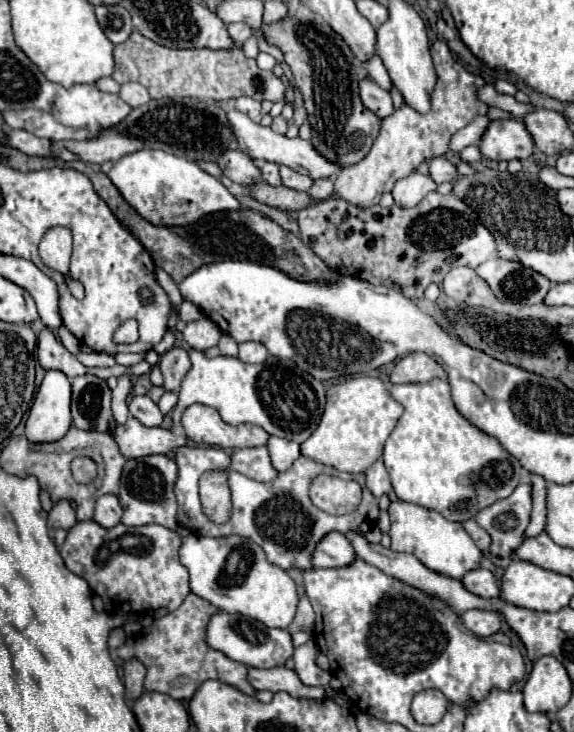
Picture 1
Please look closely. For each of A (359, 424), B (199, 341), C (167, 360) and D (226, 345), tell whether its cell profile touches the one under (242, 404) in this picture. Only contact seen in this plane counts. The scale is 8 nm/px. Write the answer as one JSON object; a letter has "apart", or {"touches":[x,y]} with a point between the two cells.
{"A":{"touches":[320,418]},"B":{"touches":[196,349]},"C":{"touches":[187,371]},"D":{"touches":[228,355]}}

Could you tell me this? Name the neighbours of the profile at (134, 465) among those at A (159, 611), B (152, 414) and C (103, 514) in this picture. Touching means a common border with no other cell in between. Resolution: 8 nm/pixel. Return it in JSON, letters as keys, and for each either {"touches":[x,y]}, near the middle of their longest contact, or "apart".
{"A":{"touches":[148,524]},"B":"apart","C":{"touches":[121,506]}}

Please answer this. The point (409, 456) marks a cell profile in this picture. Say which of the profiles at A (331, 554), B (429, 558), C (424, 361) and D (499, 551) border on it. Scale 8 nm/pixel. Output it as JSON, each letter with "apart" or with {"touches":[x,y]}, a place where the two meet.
{"A":"apart","B":{"touches":[428,509]},"C":{"touches":[419,382]},"D":{"touches":[498,500]}}

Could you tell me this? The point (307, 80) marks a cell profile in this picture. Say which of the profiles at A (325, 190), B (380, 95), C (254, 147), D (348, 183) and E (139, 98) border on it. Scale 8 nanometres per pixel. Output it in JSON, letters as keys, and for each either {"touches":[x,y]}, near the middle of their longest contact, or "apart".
{"A":"apart","B":{"touches":[362,102]},"C":{"touches":[324,155]},"D":{"touches":[368,150]},"E":"apart"}

